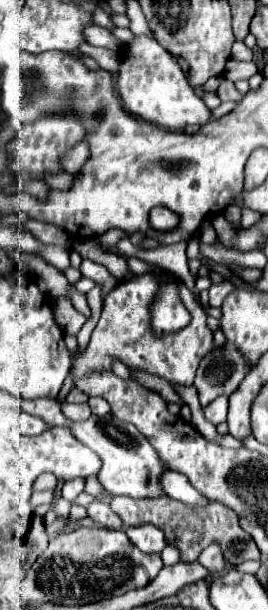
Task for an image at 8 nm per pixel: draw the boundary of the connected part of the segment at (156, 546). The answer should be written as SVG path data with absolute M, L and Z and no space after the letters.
M145 524L145 526L129 526L129 528L125 528L125 534L133 542L133 546L137 546L145 554L161 552L167 546L165 534L161 530L157 530L155 526L151 526L151 524Z

